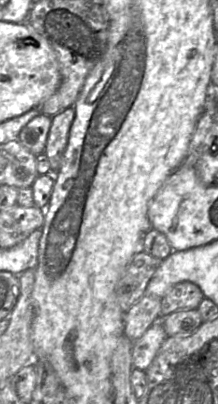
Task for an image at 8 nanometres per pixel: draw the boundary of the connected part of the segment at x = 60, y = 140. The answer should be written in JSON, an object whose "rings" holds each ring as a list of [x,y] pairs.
{"rings":[[[69,107],[52,117],[44,153],[50,162],[51,174],[53,175],[60,169],[74,118],[75,110],[73,107]]]}

